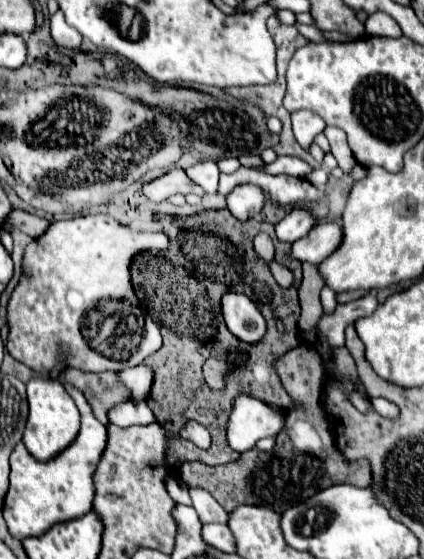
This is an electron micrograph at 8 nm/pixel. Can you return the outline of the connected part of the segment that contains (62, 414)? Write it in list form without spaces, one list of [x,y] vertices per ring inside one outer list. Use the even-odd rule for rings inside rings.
[[[32,378],[28,384],[28,404],[30,404],[30,416],[26,422],[26,430],[22,436],[24,446],[28,452],[40,460],[48,462],[60,452],[64,452],[80,432],[80,412],[70,398],[70,394],[64,390],[64,386],[50,378]]]

